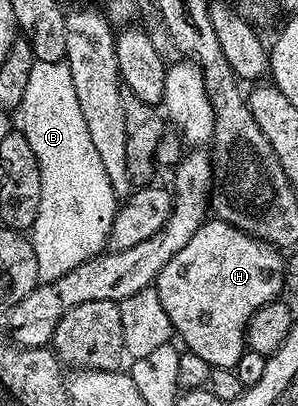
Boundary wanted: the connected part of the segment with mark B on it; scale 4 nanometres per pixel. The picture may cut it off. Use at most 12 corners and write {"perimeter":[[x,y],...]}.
{"perimeter":[[65,61],[33,64],[20,132],[41,177],[42,283],[110,240],[119,208]]}

